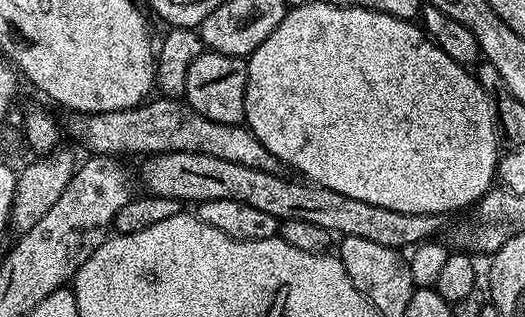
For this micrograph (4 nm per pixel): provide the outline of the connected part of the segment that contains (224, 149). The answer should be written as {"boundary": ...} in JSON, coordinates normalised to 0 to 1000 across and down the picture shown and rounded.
{"boundary":[[[310,303],[276,315],[255,341],[192,360],[137,366],[126,385],[126,423],[154,448],[177,489],[238,492],[236,486],[322,486],[324,479],[370,479],[385,492],[415,492],[415,505],[438,505],[438,517],[469,517],[469,530],[491,530],[491,543],[541,549],[545,527],[522,479],[514,479],[484,429],[470,394],[415,391],[415,379],[392,379],[356,319]]]}

